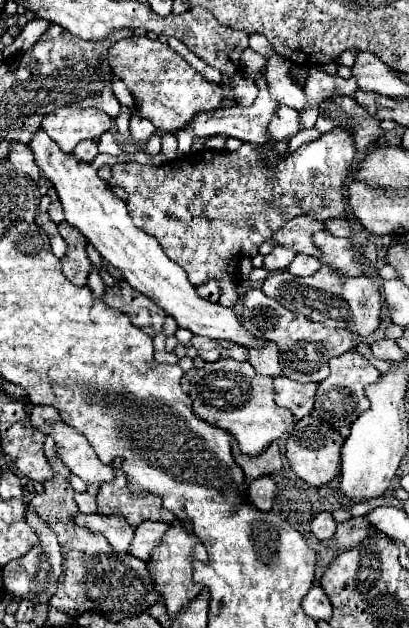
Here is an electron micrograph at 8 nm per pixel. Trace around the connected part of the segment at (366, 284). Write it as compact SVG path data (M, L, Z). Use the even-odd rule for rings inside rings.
M321 266L319 272L309 278L293 276L287 270L279 270L269 274L269 278L265 278L261 290L269 298L277 298L277 302L281 302L287 310L313 318L314 322L323 322L325 326L349 328L365 338L373 334L381 324L381 292L379 292L379 280L375 276L349 278L341 276L331 266Z

